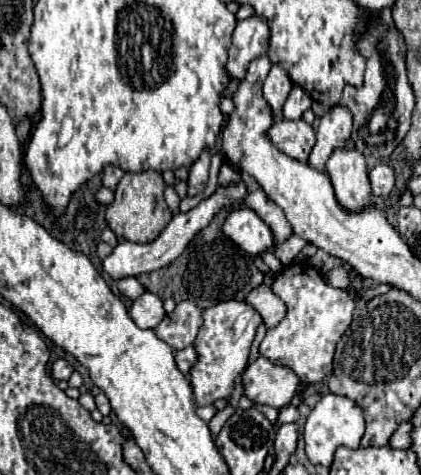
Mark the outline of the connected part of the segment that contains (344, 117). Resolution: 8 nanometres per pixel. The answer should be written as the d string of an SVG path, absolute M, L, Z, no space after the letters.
M333 105L321 117L321 123L317 127L317 143L309 155L309 165L323 171L333 149L351 145L349 141L351 127L353 127L351 111L347 111L347 107L343 105Z

